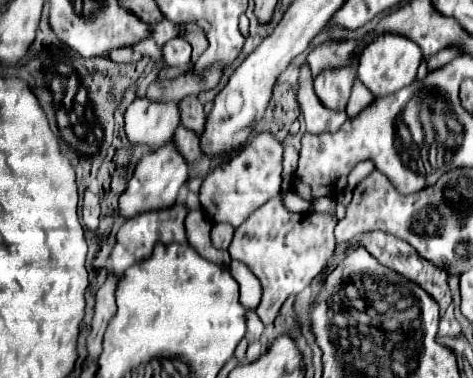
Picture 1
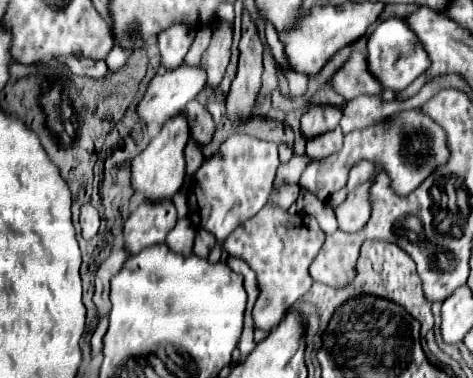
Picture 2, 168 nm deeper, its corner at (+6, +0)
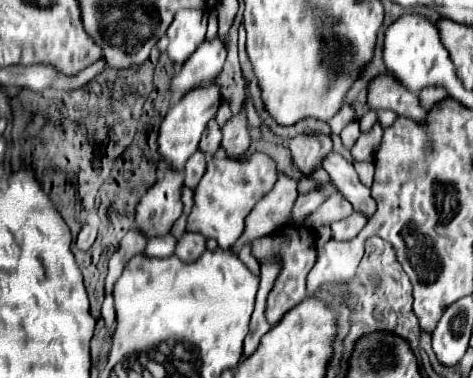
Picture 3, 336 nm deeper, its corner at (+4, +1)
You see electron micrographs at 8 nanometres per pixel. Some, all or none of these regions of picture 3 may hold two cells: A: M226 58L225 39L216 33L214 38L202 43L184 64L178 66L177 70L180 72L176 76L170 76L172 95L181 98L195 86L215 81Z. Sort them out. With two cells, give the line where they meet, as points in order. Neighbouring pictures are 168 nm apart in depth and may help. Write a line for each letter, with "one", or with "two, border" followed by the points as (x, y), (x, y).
A: one

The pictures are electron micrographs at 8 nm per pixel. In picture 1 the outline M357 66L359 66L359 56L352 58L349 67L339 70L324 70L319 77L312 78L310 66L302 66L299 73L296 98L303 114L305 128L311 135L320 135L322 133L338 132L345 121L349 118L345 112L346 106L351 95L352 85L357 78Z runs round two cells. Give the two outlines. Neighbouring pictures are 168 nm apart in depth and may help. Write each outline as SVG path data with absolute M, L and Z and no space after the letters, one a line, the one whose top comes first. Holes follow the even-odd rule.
M359 56L352 58L349 67L339 70L324 70L313 78L313 91L319 104L331 112L345 112L351 95L352 85L357 78Z
M307 63L299 73L296 98L304 117L306 132L311 135L338 132L349 118L346 112L331 112L319 104L313 91L312 72Z

